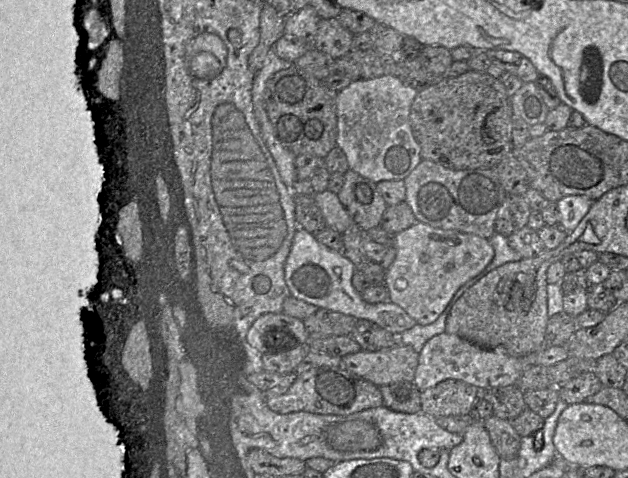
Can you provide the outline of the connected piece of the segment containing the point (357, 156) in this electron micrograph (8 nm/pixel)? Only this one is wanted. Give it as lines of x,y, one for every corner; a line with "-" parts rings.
393,75
353,80
337,92
337,146
345,153
350,170
378,183
383,180
404,180
416,168
422,158
420,146
411,129
410,110
417,92

